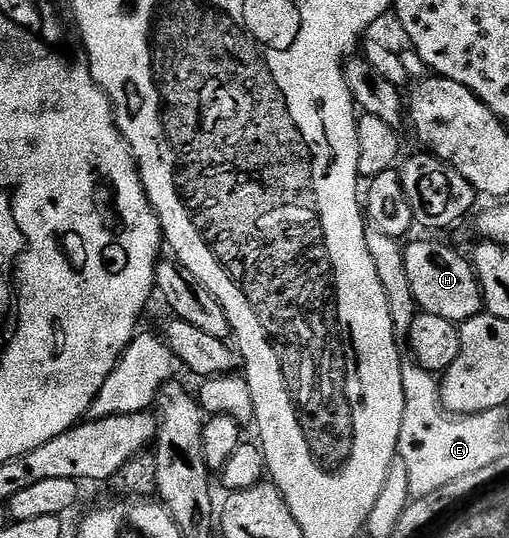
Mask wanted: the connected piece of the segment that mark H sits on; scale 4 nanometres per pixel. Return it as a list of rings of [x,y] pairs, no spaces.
[[[411,239],[405,245],[406,273],[408,274],[408,286],[412,286],[414,303],[421,311],[428,314],[436,314],[445,320],[461,322],[470,320],[483,311],[482,287],[478,284],[478,274],[474,271],[474,265],[469,259],[466,260],[458,252],[453,252],[446,244],[433,244],[430,240]]]

